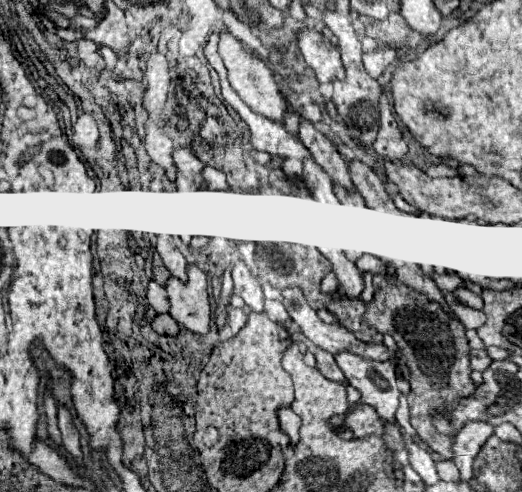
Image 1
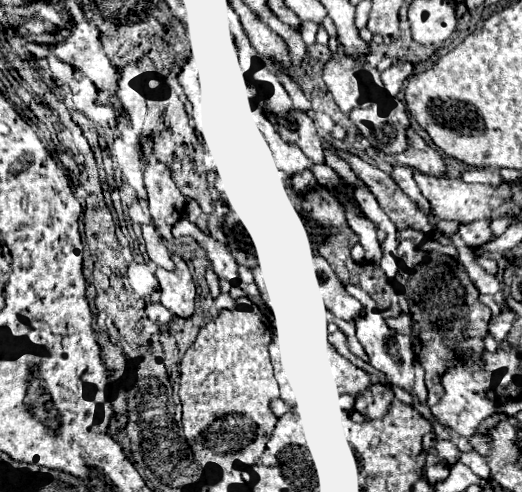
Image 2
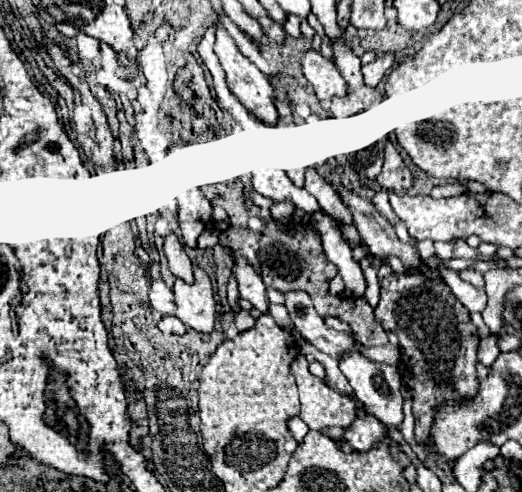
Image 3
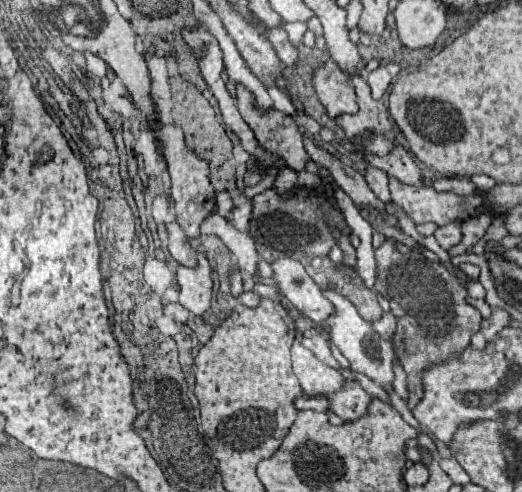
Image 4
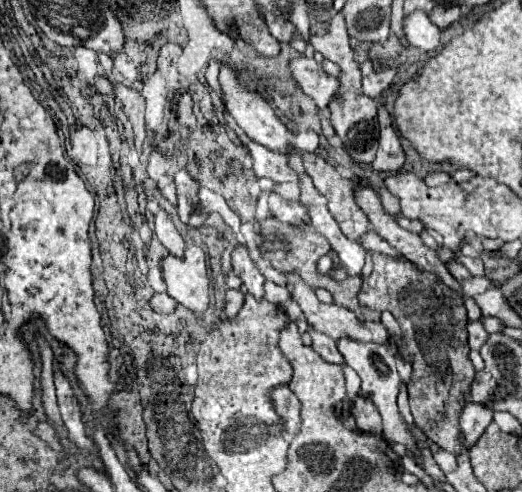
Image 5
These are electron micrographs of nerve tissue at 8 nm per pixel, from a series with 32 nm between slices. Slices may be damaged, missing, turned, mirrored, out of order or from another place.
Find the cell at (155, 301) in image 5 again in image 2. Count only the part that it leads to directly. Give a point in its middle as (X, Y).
(157, 313)

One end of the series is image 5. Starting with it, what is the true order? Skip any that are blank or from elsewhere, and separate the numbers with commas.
5, 1, 3, 2, 4

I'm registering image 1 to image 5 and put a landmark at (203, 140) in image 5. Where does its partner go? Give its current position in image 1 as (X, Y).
(203, 118)

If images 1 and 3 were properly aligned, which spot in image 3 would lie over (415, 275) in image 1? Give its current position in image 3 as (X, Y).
(418, 264)

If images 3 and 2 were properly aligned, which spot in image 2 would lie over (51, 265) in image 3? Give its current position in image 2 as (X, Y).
(33, 239)

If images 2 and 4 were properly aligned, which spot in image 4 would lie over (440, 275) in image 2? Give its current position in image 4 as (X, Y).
(422, 278)

